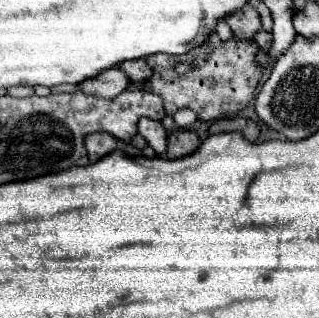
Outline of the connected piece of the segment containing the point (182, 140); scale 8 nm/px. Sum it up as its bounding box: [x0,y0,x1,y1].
[167,129,199,159]

